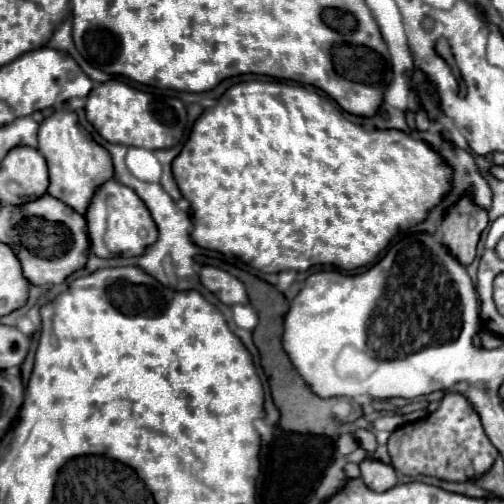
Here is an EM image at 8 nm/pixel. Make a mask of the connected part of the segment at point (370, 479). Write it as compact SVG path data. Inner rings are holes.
M364 459L360 463L360 471L362 471L362 481L372 489L372 491L388 491L392 489L398 479L396 479L396 471L392 465L386 465L378 459Z

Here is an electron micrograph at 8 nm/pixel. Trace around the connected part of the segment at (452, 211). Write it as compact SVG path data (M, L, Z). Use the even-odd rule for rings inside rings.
M462 195L454 205L448 207L442 223L442 243L462 263L470 265L476 255L476 243L480 233L488 225L488 211L472 201L472 195Z

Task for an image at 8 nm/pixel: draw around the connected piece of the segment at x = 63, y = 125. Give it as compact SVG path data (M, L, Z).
M66 107L58 109L58 113L42 121L38 131L38 151L44 155L50 169L48 195L60 199L62 203L68 203L68 207L72 207L80 215L84 215L84 207L88 207L92 191L96 191L100 183L106 183L114 177L112 157L108 155L108 151L92 141L90 133L80 127L78 117Z

